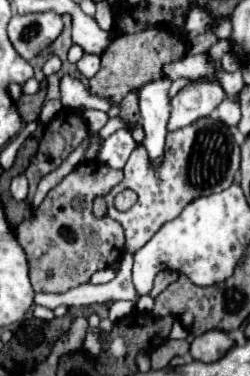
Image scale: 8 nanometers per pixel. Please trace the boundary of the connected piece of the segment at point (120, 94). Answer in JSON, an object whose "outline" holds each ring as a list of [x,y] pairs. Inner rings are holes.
{"outline":[[[148,28],[136,34],[124,34],[112,40],[112,44],[102,54],[102,66],[94,78],[90,78],[90,94],[98,98],[114,100],[114,104],[120,104],[120,100],[134,90],[140,90],[148,82],[164,78],[164,64],[178,62],[186,56],[188,44],[184,38],[164,32],[160,28]]]}

